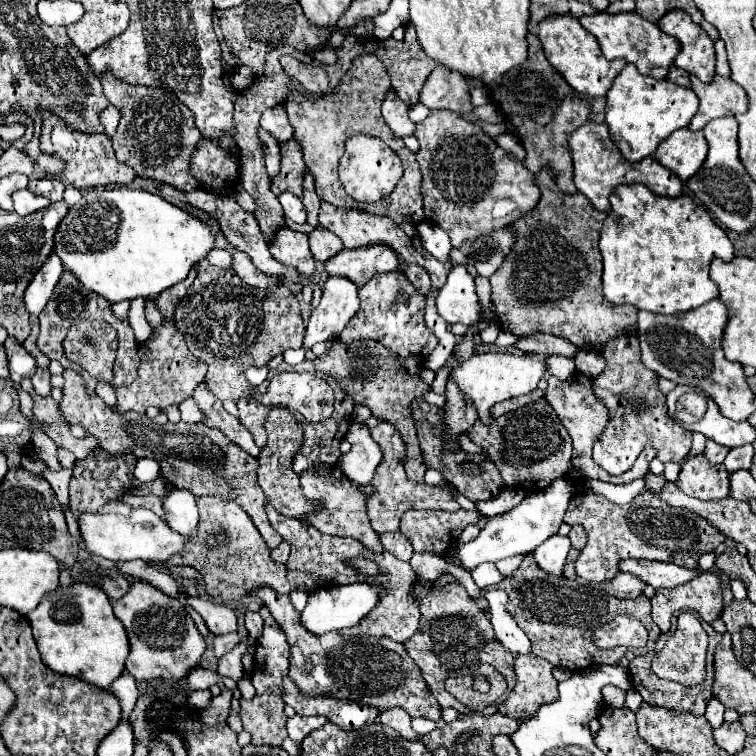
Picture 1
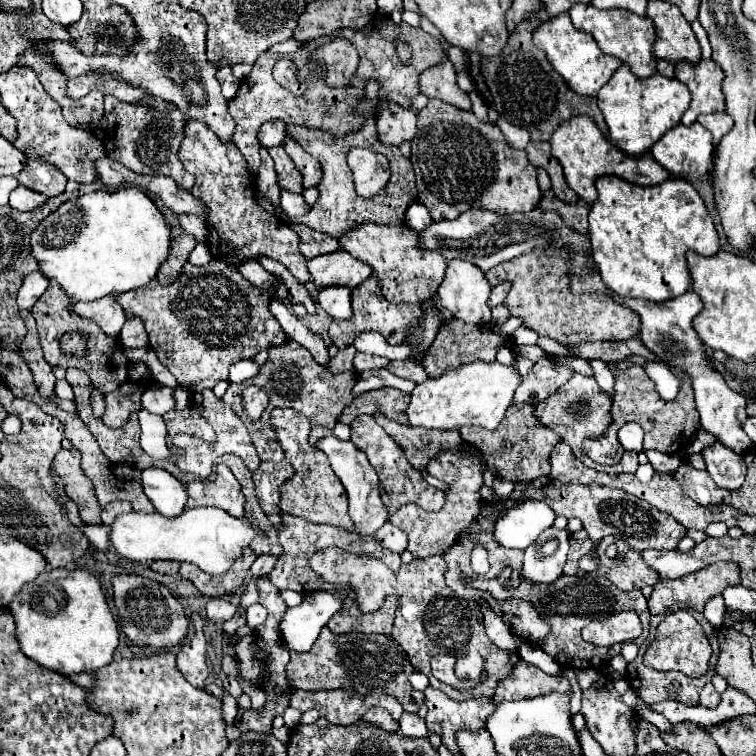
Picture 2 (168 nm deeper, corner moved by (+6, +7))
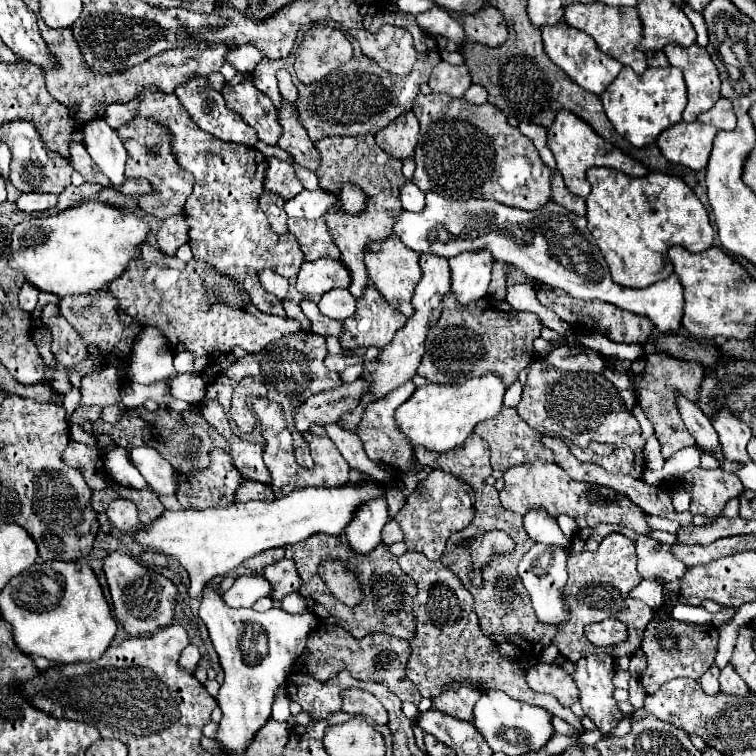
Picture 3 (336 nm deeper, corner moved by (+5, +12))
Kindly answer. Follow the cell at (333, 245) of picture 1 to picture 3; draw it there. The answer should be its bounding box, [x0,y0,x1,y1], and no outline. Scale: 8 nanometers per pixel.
[287,218,339,260]

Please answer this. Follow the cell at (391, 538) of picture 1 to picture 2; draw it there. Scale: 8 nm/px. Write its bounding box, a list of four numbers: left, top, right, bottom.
[374,523,408,553]

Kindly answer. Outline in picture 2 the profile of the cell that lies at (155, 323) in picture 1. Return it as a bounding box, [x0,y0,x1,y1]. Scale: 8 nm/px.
[118,259,286,391]

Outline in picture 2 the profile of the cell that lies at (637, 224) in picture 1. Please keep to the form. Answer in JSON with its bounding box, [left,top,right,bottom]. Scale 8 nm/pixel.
[588,177,720,303]

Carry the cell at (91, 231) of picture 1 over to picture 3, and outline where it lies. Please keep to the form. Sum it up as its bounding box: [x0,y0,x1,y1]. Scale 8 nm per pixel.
[7,202,149,296]

